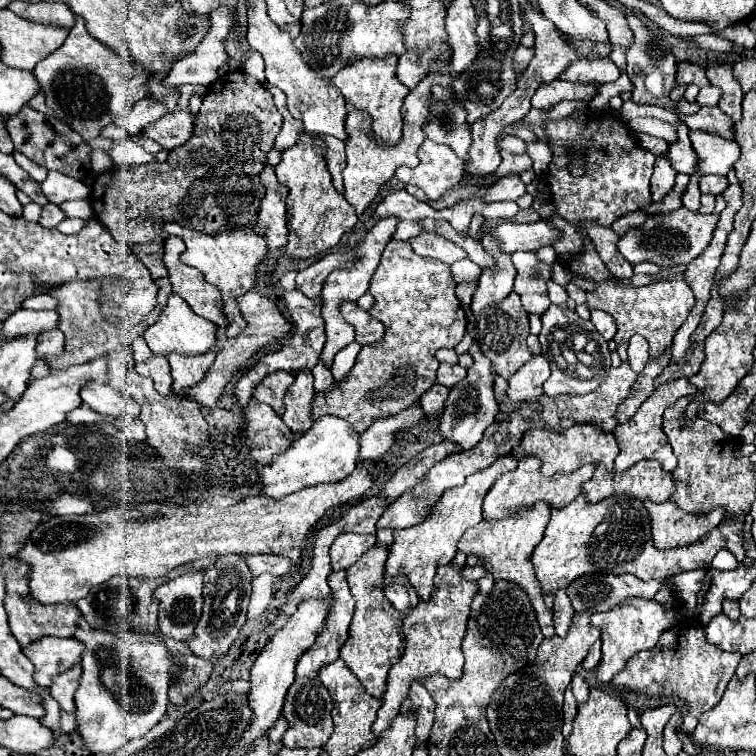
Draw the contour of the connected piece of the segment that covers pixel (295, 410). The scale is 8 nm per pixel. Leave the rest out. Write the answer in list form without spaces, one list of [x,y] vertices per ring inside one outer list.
[[[301,370],[295,376],[295,382],[291,384],[291,388],[287,390],[285,396],[285,414],[283,414],[283,422],[299,434],[305,434],[311,426],[311,400],[315,398],[315,390],[313,390],[313,374],[307,370]]]

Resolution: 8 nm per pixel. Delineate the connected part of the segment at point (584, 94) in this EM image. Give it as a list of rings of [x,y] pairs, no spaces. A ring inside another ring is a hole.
[[[555,78],[551,82],[543,82],[537,88],[537,92],[531,98],[531,106],[539,110],[549,110],[561,100],[591,100],[593,96],[595,90],[589,84]]]

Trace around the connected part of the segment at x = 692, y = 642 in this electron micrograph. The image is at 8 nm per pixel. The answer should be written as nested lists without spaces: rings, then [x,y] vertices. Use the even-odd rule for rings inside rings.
[[[701,624],[677,626],[659,638],[659,642],[645,652],[639,652],[633,660],[627,662],[625,670],[617,674],[611,684],[619,690],[641,692],[645,696],[675,696],[685,702],[681,730],[687,734],[695,732],[697,718],[711,710],[723,696],[729,680],[735,674],[735,668],[741,660],[739,652],[723,652],[717,646],[709,644]]]

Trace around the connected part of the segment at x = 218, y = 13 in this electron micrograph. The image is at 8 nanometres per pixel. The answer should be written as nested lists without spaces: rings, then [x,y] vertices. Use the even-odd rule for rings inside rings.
[[[217,6],[215,10],[209,12],[211,20],[211,30],[203,38],[203,44],[191,54],[179,60],[169,76],[167,84],[169,86],[181,86],[181,84],[201,84],[209,86],[219,78],[219,68],[229,60],[227,54],[227,38],[233,28],[233,8],[231,6]]]

